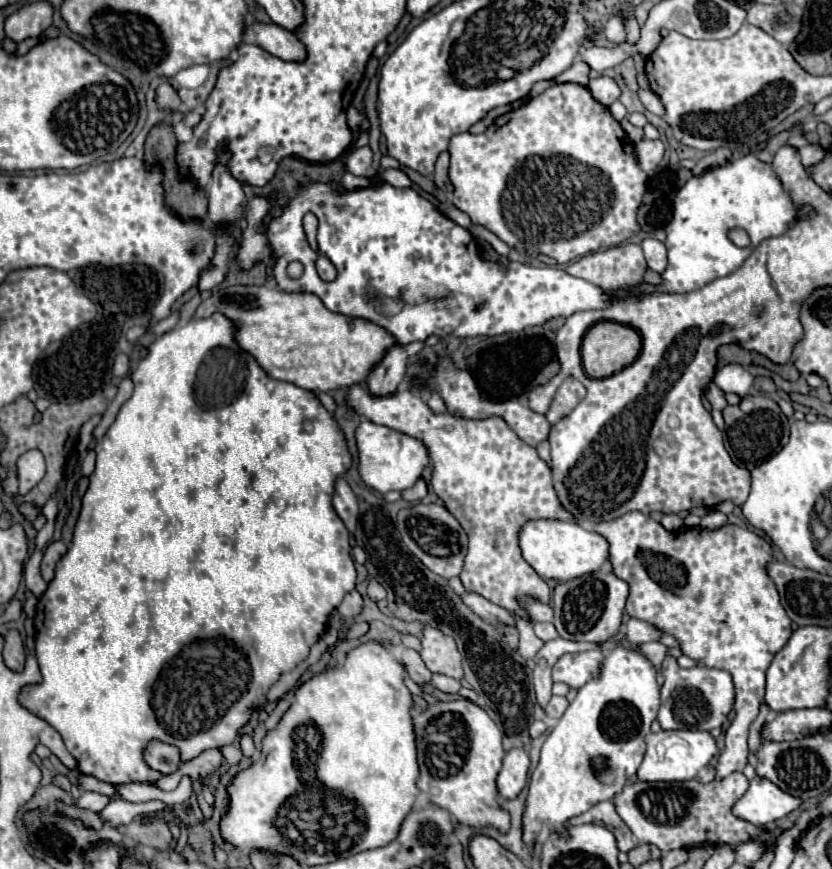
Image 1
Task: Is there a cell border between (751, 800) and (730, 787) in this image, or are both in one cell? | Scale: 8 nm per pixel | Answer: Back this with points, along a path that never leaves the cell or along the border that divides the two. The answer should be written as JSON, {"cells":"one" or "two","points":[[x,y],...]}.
{"cells":"two","points":[[749,781],[746,792],[744,795],[739,796],[738,800],[735,800],[731,810],[738,819],[743,819],[755,826],[761,826]]}

